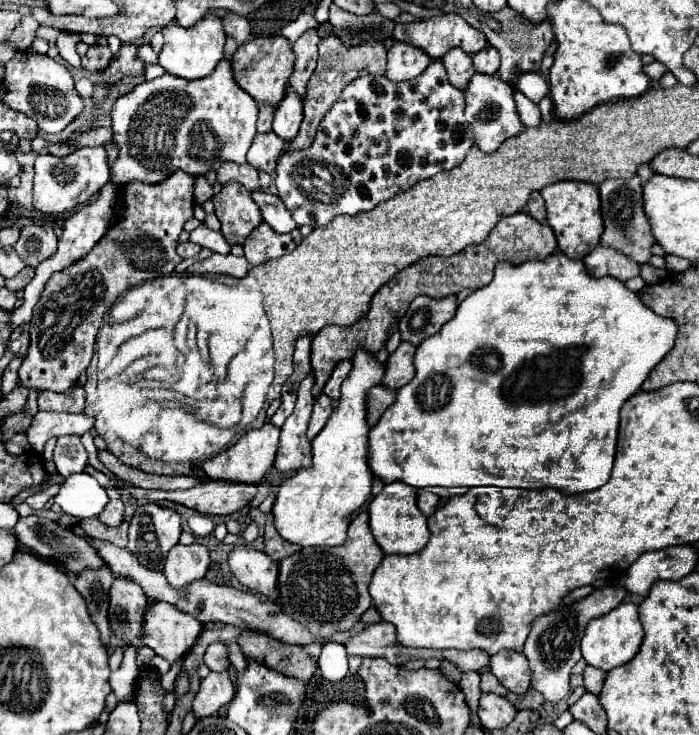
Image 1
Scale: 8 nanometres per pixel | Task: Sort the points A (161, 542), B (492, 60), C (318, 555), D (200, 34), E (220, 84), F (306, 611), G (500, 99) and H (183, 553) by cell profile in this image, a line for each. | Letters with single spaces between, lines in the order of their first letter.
A
B
C F
D
E
G
H

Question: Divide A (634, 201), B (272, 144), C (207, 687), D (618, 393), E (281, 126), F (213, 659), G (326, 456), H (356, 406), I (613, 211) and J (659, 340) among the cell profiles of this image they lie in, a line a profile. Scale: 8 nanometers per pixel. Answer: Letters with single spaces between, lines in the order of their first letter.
A I
B
C
D J
E
F
G H

